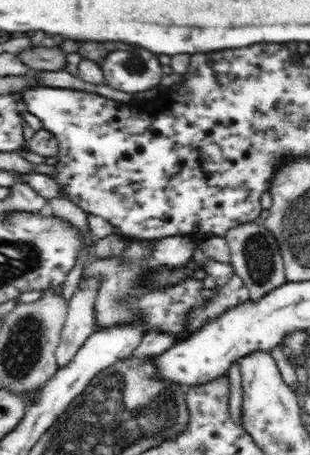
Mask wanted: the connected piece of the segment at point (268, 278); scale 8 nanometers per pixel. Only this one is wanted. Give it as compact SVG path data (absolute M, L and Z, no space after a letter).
M244 222L234 226L224 233L224 239L228 242L230 250L229 262L233 265L235 273L244 280L249 289L249 299L259 300L271 289L284 285L286 274L282 254L274 237L262 223Z

